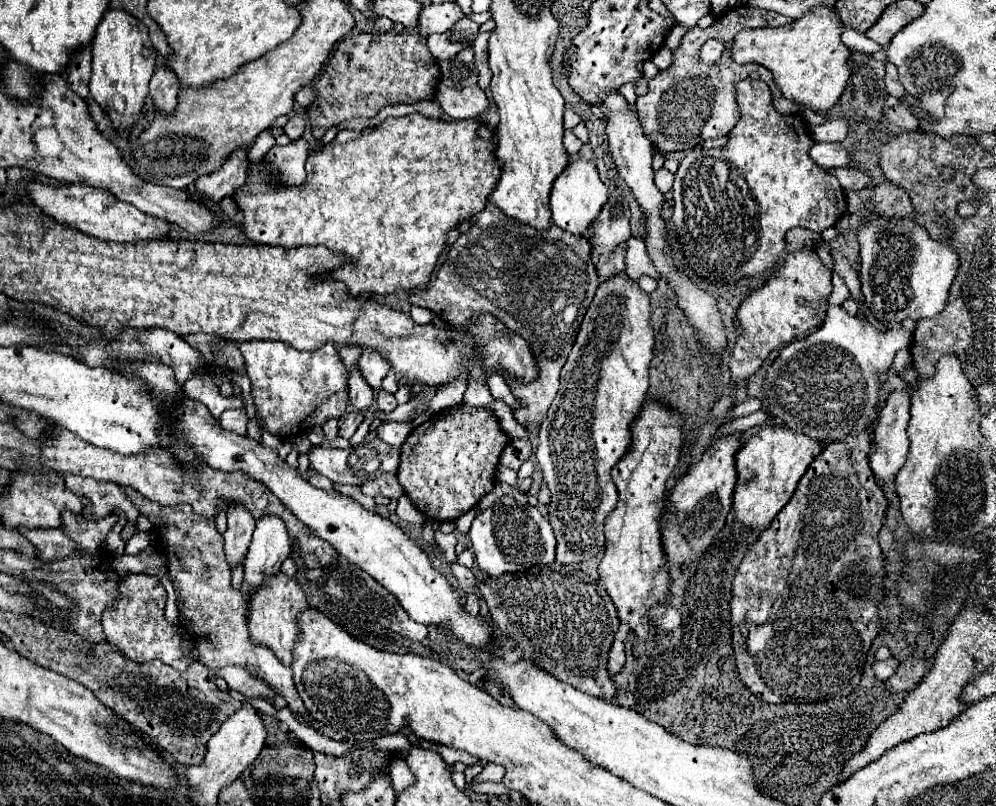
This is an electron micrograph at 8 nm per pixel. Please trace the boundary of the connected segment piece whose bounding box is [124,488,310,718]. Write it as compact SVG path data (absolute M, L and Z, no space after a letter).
M124 488L124 492L136 504L140 514L146 514L154 524L158 544L168 560L170 578L174 580L180 596L184 596L184 616L188 616L188 628L192 628L192 636L202 638L196 640L196 646L200 650L200 662L212 670L222 668L226 664L240 668L254 668L264 684L276 688L278 694L286 698L290 710L302 714L304 718L310 718L308 710L304 708L294 688L292 670L284 668L276 660L276 656L268 652L268 648L254 646L248 636L244 598L240 596L238 590L230 588L230 568L226 564L226 556L222 550L224 540L222 534L216 530L214 520L196 514L190 504L162 506L158 502L144 498L140 492L132 488Z

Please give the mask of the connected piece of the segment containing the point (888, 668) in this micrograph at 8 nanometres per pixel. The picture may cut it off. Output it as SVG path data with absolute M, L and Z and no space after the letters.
M890 658L890 660L886 660L886 662L874 662L872 664L872 668L874 668L874 674L876 674L876 678L880 678L880 680L888 680L894 672L896 672L896 668L898 668L898 660L896 658Z

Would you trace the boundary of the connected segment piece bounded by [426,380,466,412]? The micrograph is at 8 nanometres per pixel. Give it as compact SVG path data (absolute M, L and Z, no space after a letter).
M454 380L450 390L436 390L432 400L428 402L426 410L430 412L440 412L446 406L456 406L462 402L462 394L466 392L466 382L464 380Z

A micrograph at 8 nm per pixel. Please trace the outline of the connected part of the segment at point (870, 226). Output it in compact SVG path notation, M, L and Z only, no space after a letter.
M874 216L858 226L858 244L862 258L862 294L872 314L882 324L902 322L904 318L928 318L944 310L950 284L958 272L958 254L948 244L948 236L934 240L926 226L912 218Z

